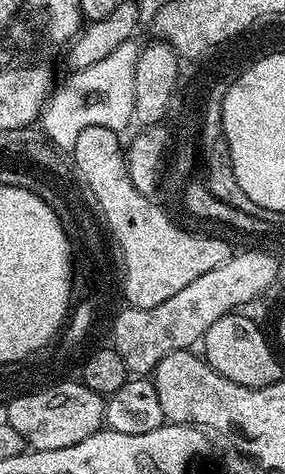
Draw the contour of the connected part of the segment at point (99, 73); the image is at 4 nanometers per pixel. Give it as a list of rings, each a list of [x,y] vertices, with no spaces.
[[[132,40],[122,43],[106,59],[90,63],[90,67],[69,72],[64,82],[57,84],[48,97],[43,111],[38,118],[38,125],[44,128],[49,142],[57,150],[71,151],[78,143],[78,135],[86,127],[106,127],[124,131],[127,125],[133,124],[134,111],[134,67],[138,63],[137,49]]]

